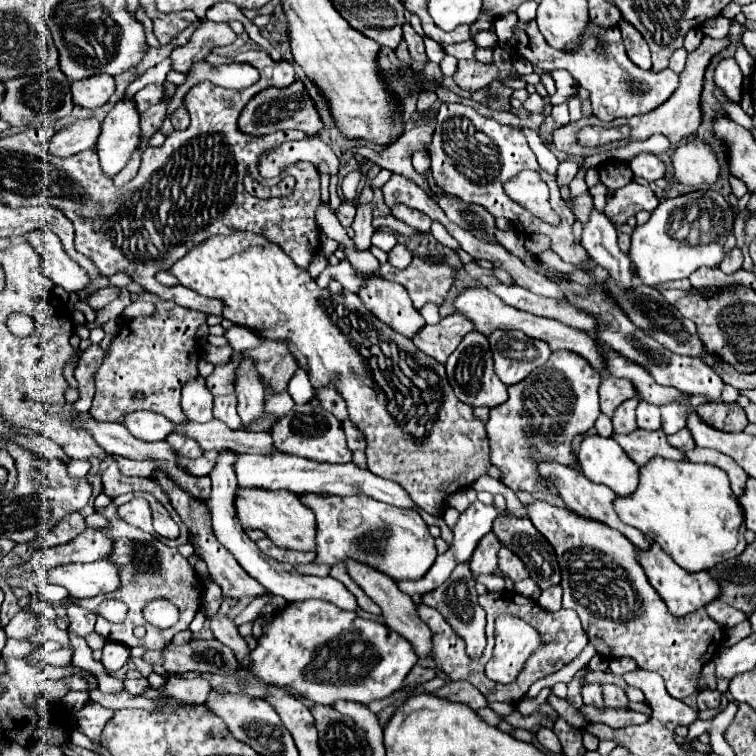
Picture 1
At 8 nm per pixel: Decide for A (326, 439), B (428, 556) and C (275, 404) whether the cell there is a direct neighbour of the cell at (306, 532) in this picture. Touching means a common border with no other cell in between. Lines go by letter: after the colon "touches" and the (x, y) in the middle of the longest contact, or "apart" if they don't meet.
A: apart
B: touches (315, 521)
C: apart

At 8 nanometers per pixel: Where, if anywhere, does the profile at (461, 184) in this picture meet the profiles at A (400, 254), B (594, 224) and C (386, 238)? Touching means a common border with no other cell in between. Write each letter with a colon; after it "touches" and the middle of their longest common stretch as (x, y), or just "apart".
A: apart
B: touches (585, 250)
C: apart

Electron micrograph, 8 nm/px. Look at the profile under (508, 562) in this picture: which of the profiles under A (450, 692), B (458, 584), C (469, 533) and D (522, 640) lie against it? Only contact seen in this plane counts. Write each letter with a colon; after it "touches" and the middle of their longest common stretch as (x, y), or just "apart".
A: apart
B: apart
C: apart
D: apart

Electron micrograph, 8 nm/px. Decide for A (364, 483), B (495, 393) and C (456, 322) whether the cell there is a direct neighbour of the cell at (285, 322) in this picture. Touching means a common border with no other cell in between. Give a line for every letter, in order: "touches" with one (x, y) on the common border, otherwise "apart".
A: touches (396, 483)
B: touches (453, 391)
C: touches (426, 353)

